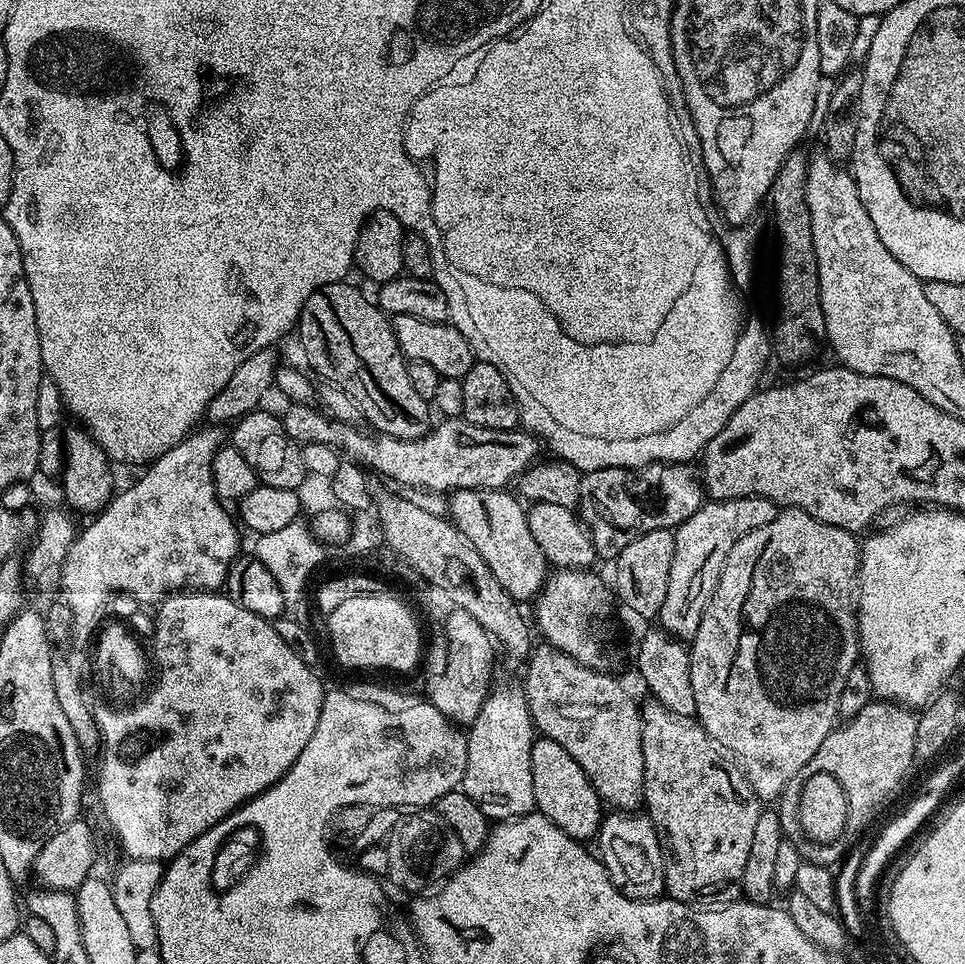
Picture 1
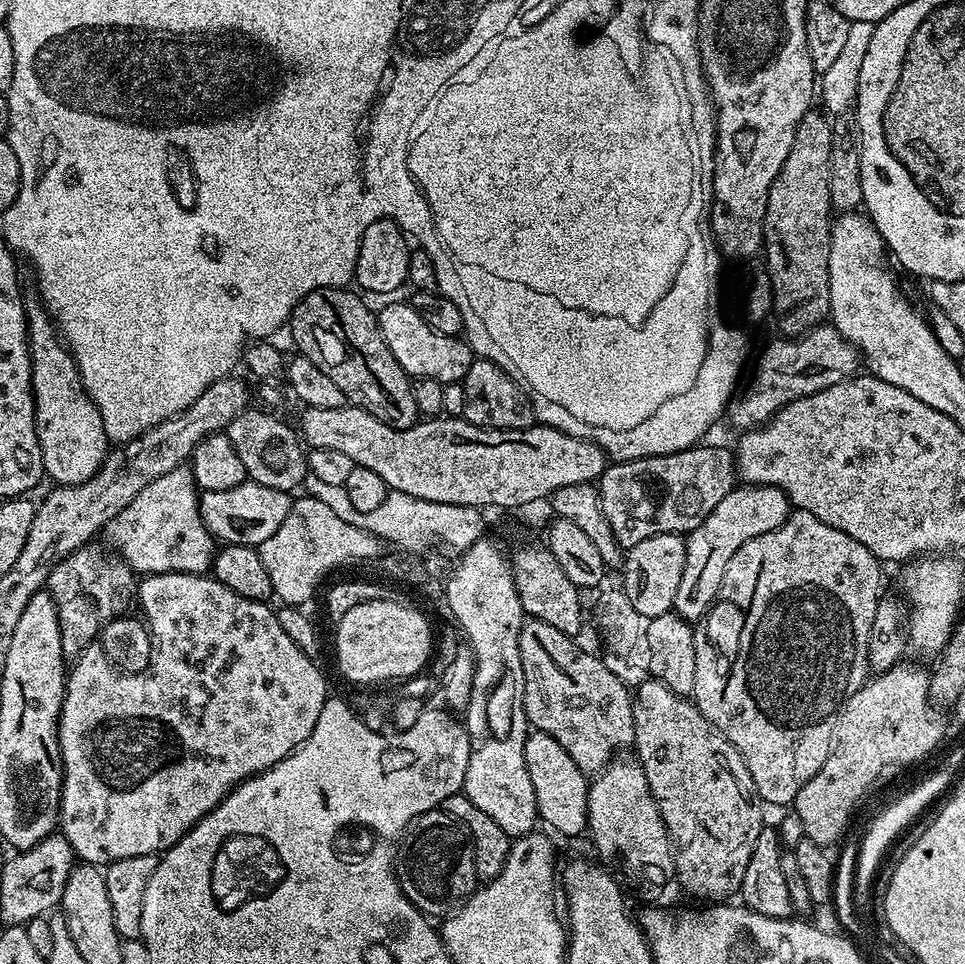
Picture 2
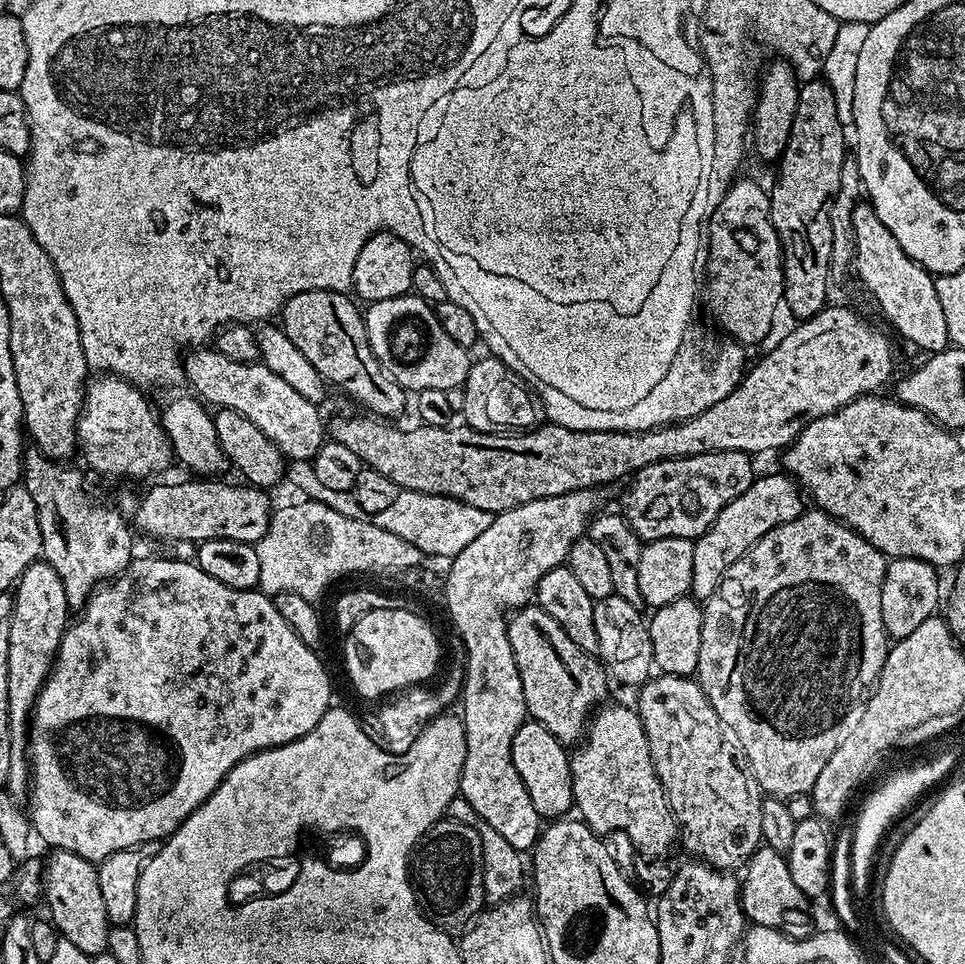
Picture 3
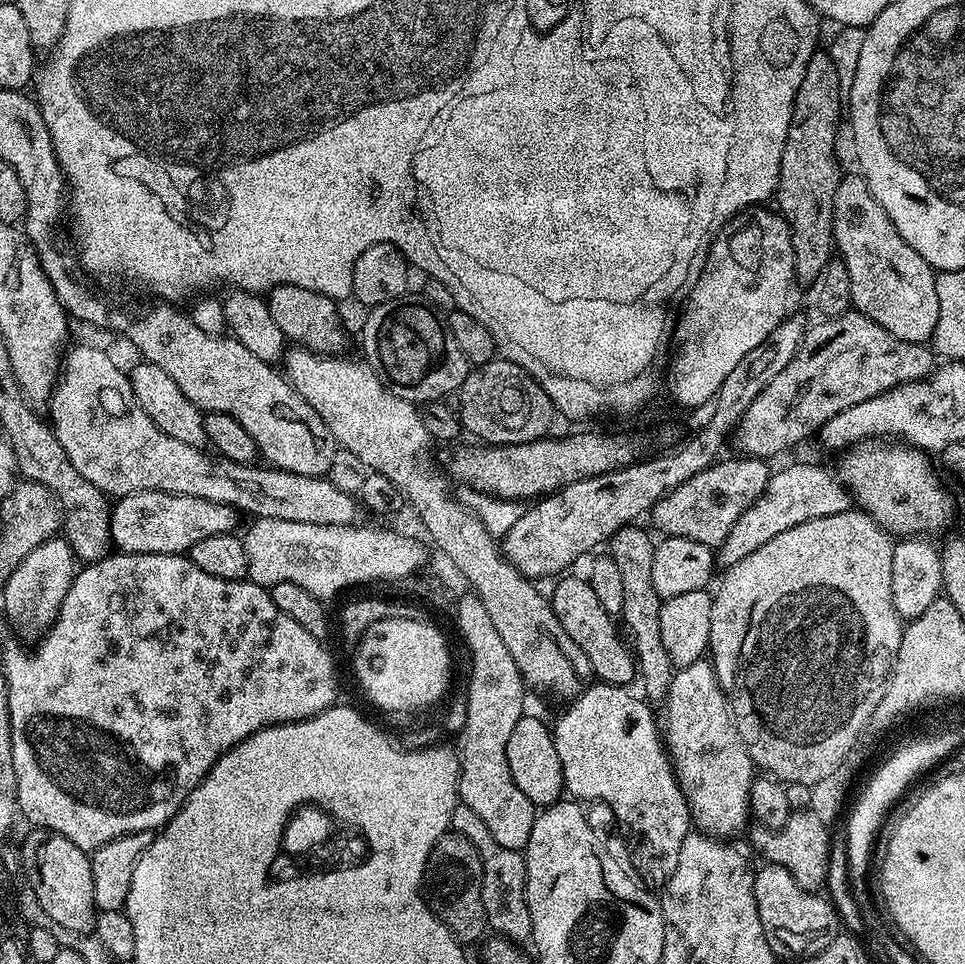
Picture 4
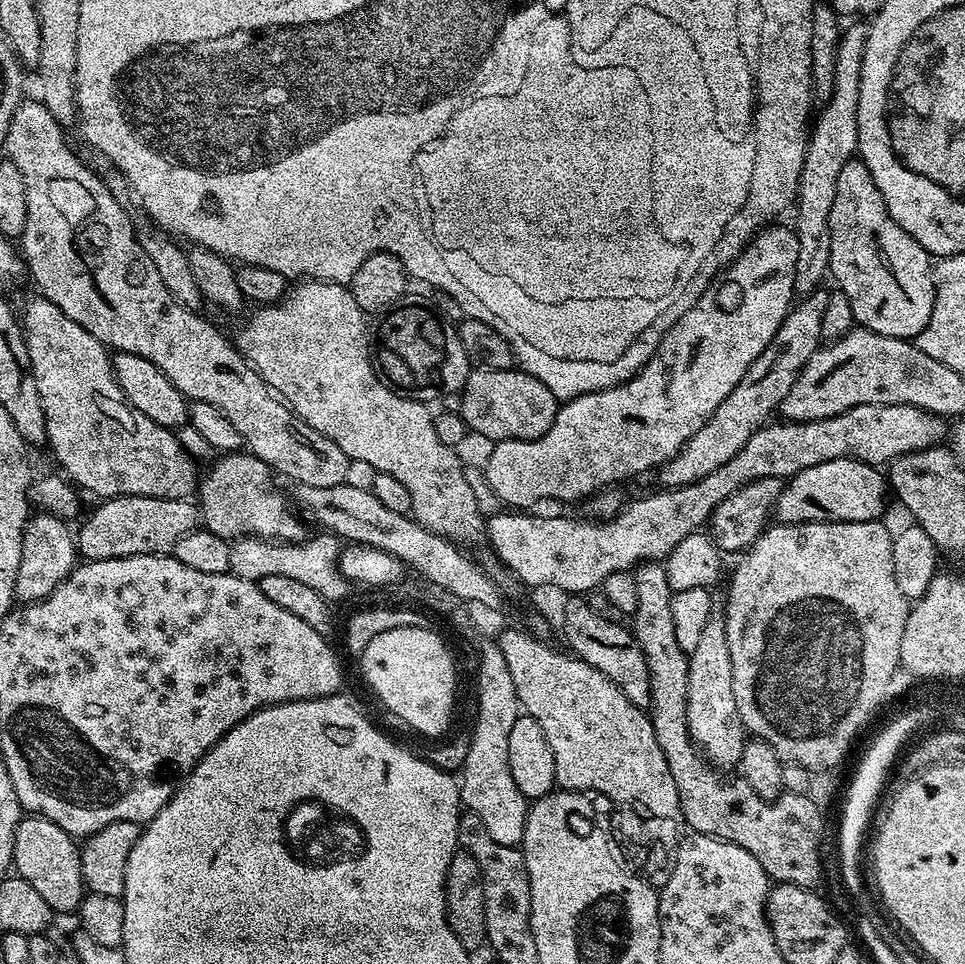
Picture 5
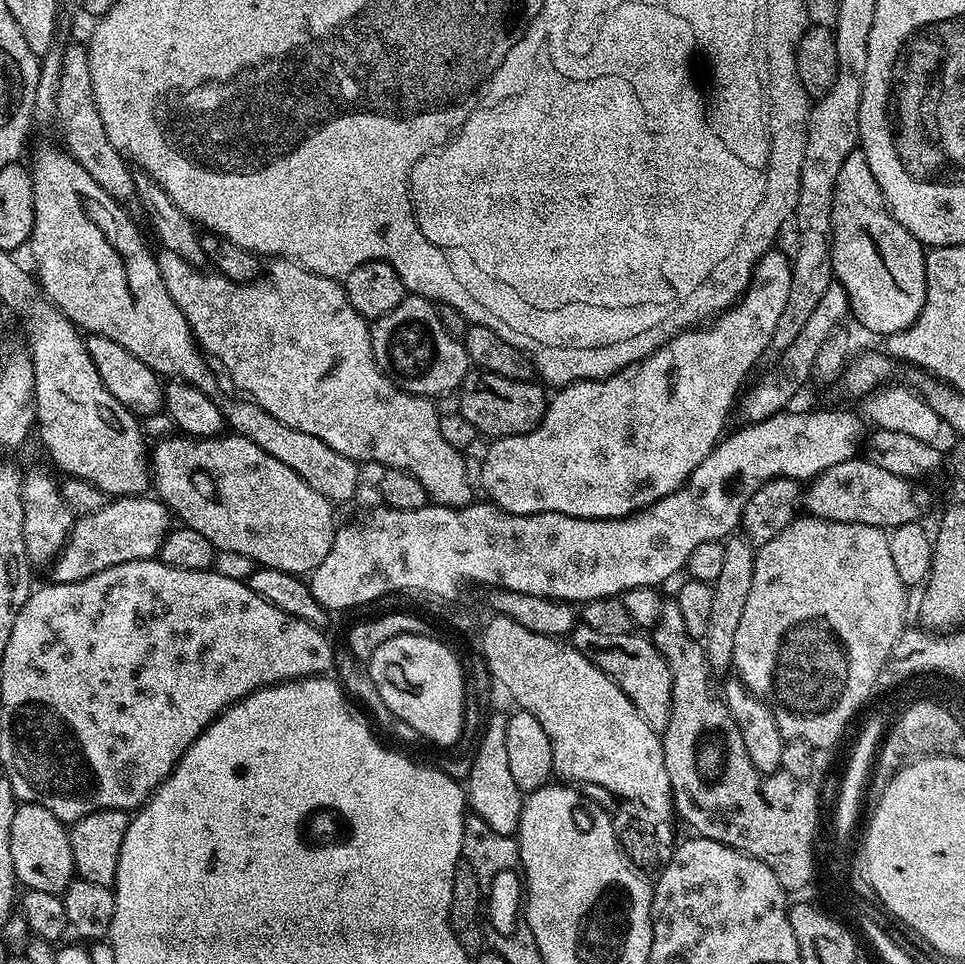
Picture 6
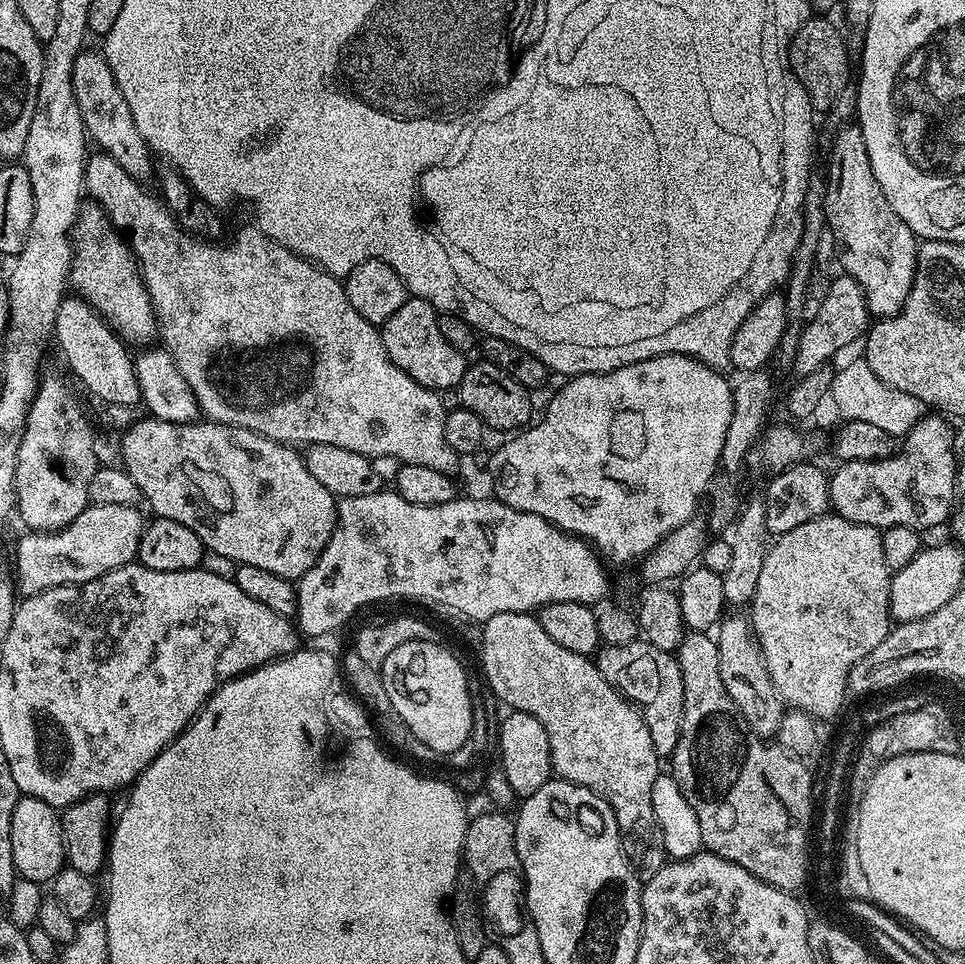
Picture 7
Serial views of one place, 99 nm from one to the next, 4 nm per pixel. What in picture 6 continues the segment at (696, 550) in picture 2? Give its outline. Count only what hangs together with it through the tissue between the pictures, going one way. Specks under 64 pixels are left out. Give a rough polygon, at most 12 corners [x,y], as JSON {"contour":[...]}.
{"contour":[[866,458],[803,489],[820,520],[891,530],[921,519],[913,481]]}

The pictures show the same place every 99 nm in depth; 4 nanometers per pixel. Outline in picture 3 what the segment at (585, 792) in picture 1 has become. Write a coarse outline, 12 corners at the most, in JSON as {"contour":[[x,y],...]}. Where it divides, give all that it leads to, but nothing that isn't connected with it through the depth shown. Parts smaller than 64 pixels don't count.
{"contour":[[531,718],[512,761],[540,817],[573,811],[570,752]]}

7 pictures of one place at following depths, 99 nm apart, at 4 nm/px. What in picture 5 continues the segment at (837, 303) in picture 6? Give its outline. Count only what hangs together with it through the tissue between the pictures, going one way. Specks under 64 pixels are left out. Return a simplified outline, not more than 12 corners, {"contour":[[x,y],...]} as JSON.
{"contour":[[827,291],[793,303],[702,430],[664,488],[726,466],[773,419],[821,347]]}

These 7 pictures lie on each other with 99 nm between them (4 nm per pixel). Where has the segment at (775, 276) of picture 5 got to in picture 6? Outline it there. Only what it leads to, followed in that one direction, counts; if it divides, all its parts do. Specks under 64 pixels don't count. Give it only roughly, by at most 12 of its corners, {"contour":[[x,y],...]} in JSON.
{"contour":[[789,253],[483,453],[502,512],[622,520],[725,435]]}

